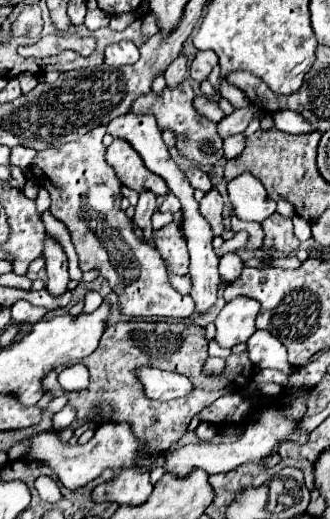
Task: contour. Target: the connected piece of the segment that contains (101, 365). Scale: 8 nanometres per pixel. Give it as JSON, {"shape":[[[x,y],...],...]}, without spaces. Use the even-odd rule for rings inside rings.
{"shape":[[[127,321],[107,325],[99,341],[99,347],[83,361],[83,365],[89,369],[91,383],[87,389],[79,391],[79,395],[71,395],[69,405],[77,409],[77,421],[85,421],[93,413],[95,405],[111,403],[115,423],[117,421],[129,423],[137,433],[137,437],[151,449],[169,449],[175,441],[179,441],[185,435],[193,415],[209,407],[217,397],[225,393],[235,391],[241,393],[241,389],[253,379],[253,363],[249,361],[247,353],[229,357],[225,363],[225,371],[221,375],[203,373],[205,359],[207,359],[207,339],[203,327],[187,323],[147,323],[147,321]],[[141,365],[181,373],[189,377],[189,381],[193,383],[193,391],[177,401],[167,403],[149,401],[141,393],[141,383],[135,377],[135,369]]]}

